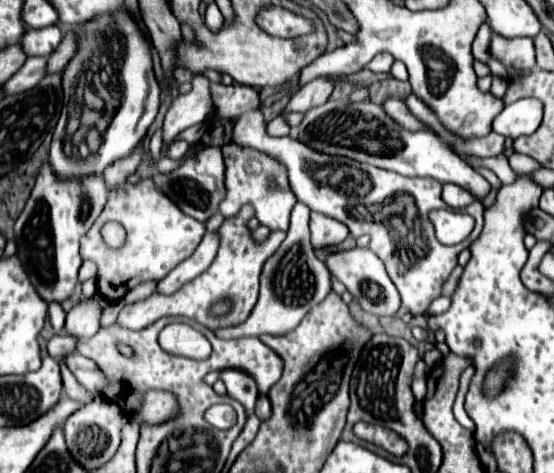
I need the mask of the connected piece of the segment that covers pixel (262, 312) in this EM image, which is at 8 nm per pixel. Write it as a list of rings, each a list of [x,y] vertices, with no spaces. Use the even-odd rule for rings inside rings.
[[[296,202],[290,218],[290,228],[286,234],[284,244],[276,250],[276,254],[264,264],[262,278],[260,278],[260,298],[248,316],[246,322],[234,326],[234,328],[222,328],[216,332],[218,338],[222,340],[236,340],[236,338],[246,338],[246,336],[286,336],[292,332],[300,320],[320,304],[332,290],[332,280],[330,272],[324,266],[322,260],[314,254],[314,248],[310,244],[310,230],[308,230],[308,216],[310,210],[306,204]]]

